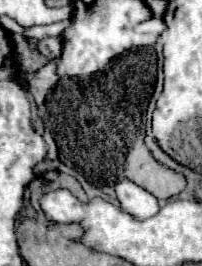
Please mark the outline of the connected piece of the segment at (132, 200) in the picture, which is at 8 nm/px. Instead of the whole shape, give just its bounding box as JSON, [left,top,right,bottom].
[115,180,159,220]

